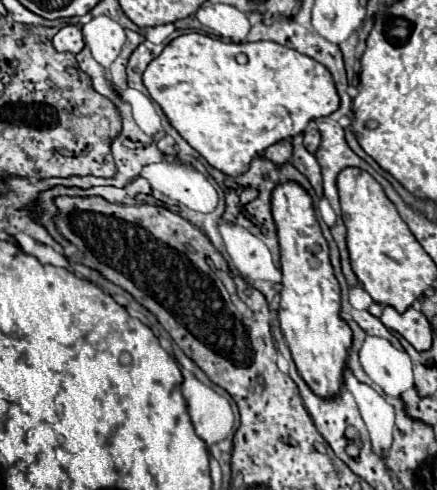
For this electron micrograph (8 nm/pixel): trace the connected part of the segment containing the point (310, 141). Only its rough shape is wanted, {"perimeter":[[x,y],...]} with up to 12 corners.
{"perimeter":[[316,128],[304,132],[304,146],[314,154],[320,146],[320,132]]}

